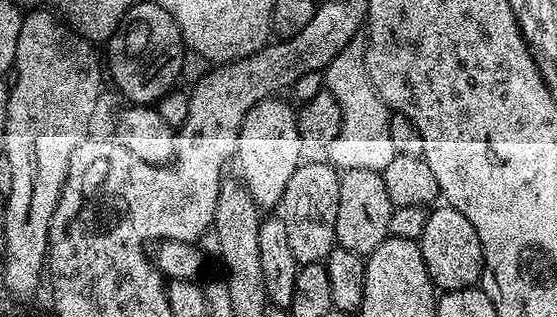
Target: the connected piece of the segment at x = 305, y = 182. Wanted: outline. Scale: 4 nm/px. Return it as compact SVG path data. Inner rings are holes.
M304 163L298 171L294 171L290 183L286 183L286 191L278 209L286 223L290 251L294 251L294 259L301 265L309 265L315 261L323 262L328 252L336 245L340 178L341 174L332 164L308 165Z

